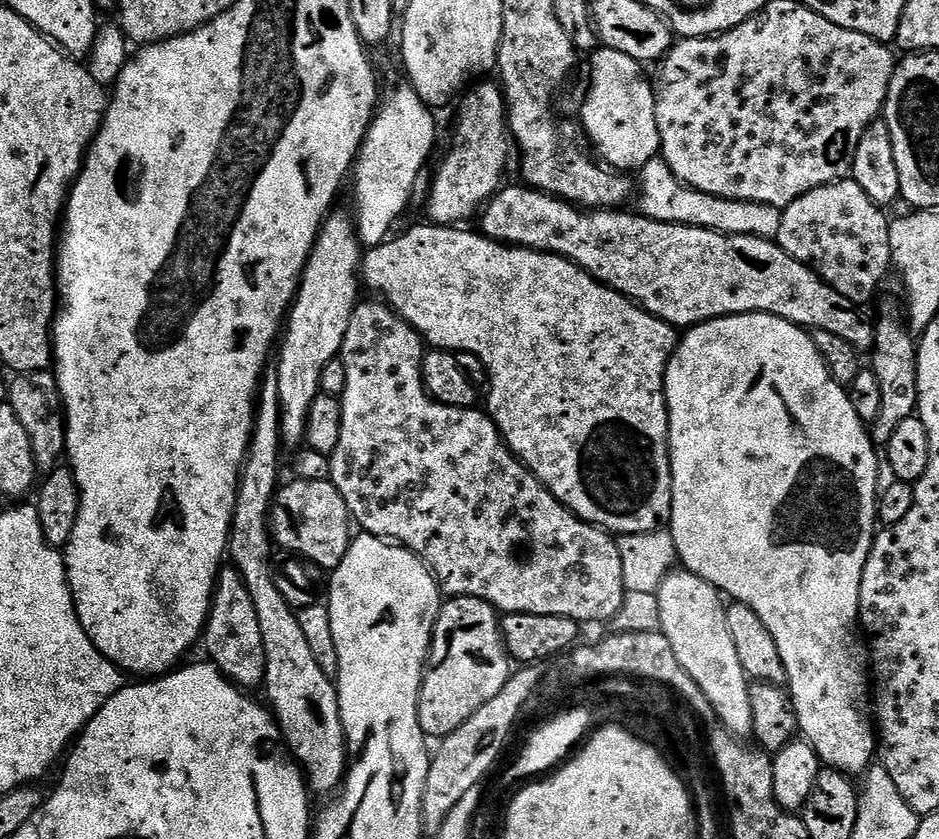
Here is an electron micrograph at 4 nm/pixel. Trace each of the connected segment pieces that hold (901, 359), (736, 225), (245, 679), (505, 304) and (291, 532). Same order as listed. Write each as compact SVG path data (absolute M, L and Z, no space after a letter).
M884 316L875 325L876 340L870 349L872 361L870 367L878 374L878 386L882 389L882 410L878 410L878 418L871 425L870 435L873 445L886 446L890 442L890 434L906 422L906 418L916 415L918 402L918 366L916 365L917 337L910 331L909 325L896 316Z
M658 155L638 173L639 211L649 220L661 220L667 224L689 224L695 228L709 228L725 232L728 236L766 236L775 238L780 225L781 209L765 204L751 204L741 200L723 200L682 183L670 170L663 156Z
M235 566L221 567L220 576L216 579L216 589L212 595L212 609L208 622L204 626L202 648L208 651L207 659L226 679L232 681L241 690L259 689L266 678L266 646L262 646L262 626L258 622L258 610L254 610L254 598L246 590L246 582Z
M431 222L423 223L418 225L417 228L410 229L405 236L400 236L397 240L395 238L389 238L378 247L369 248L363 253L360 266L363 287L367 291L369 288L370 291L377 292L380 295L377 297L383 298L388 307L395 310L395 312L399 312L404 317L404 321L420 335L420 339L424 341L425 345L431 346L432 348L451 350L457 354L469 352L472 356L480 356L485 370L488 371L488 405L486 405L486 411L495 422L496 429L500 431L501 438L508 443L508 447L511 448L516 459L522 461L548 487L550 494L554 494L554 498L558 498L558 502L562 502L568 507L579 520L584 520L588 524L594 524L598 528L603 528L609 534L619 534L620 536L661 531L672 518L672 459L668 453L668 403L666 402L666 394L664 393L664 375L678 343L677 329L673 328L671 324L662 322L662 318L650 314L644 308L641 308L636 301L628 299L621 292L616 292L614 289L608 287L607 284L598 282L586 270L578 267L572 260L556 256L552 252L539 252L533 248L517 248L514 244L500 244L498 241L491 240L479 231L473 230L473 232L467 232L467 227L464 226L441 226Z
M293 479L293 484L288 484L279 489L272 500L272 515L270 527L272 539L277 545L285 548L285 553L295 554L297 557L309 560L325 570L334 570L346 558L346 550L352 545L354 539L354 521L342 494L332 485L331 479L324 481L310 481Z

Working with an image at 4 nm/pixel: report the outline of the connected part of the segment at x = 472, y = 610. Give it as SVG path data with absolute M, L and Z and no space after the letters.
M454 596L441 603L418 702L418 722L425 737L443 738L458 730L512 677L514 664L500 633L500 621L497 608L482 598Z

